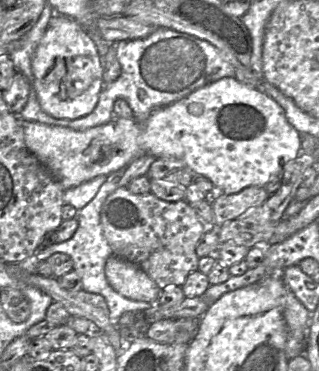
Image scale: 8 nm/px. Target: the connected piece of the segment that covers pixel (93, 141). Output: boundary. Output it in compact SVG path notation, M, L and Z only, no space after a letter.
M233 77L221 78L175 103L155 109L143 123L134 118L113 117L108 123L84 131L22 120L21 126L27 148L64 190L100 175L108 176L136 157L152 155L156 159L174 157L185 161L194 174L207 178L221 193L229 195L247 187L264 187L271 178L280 176L284 165L301 152L300 133L288 122L280 104Z

